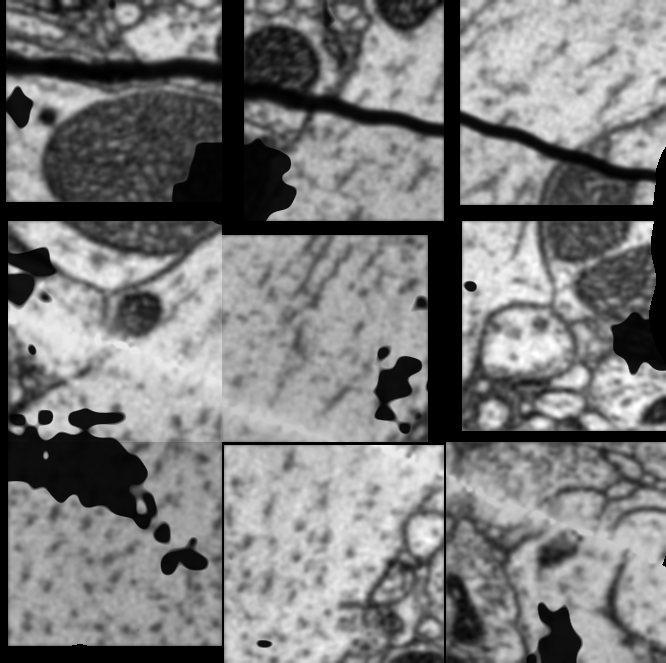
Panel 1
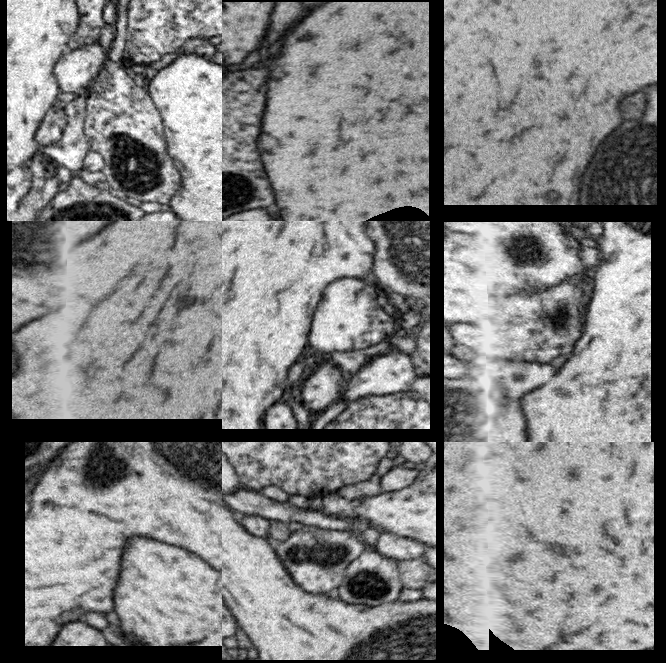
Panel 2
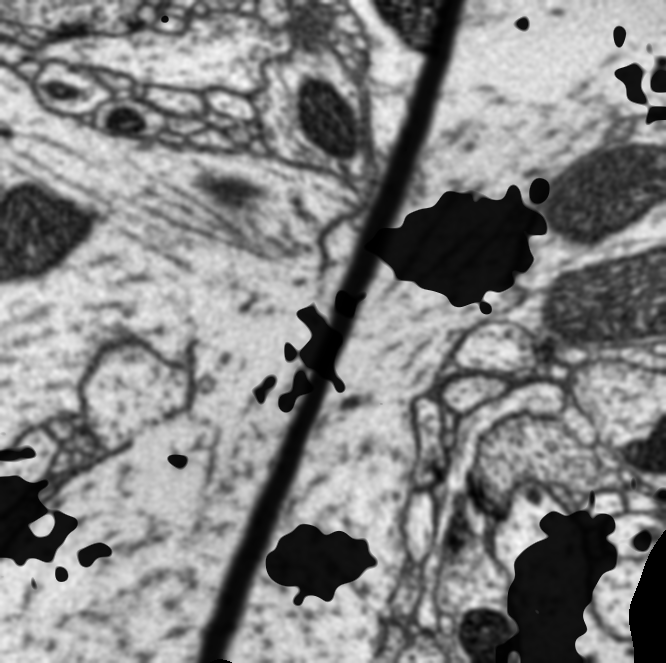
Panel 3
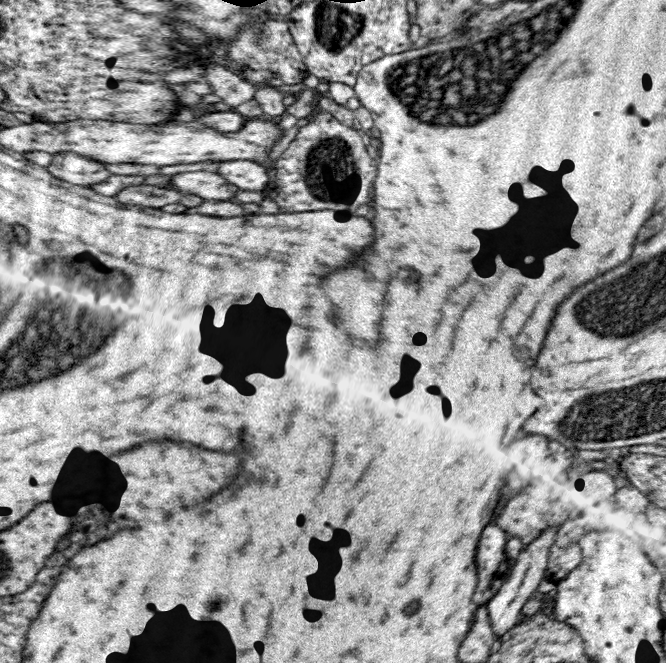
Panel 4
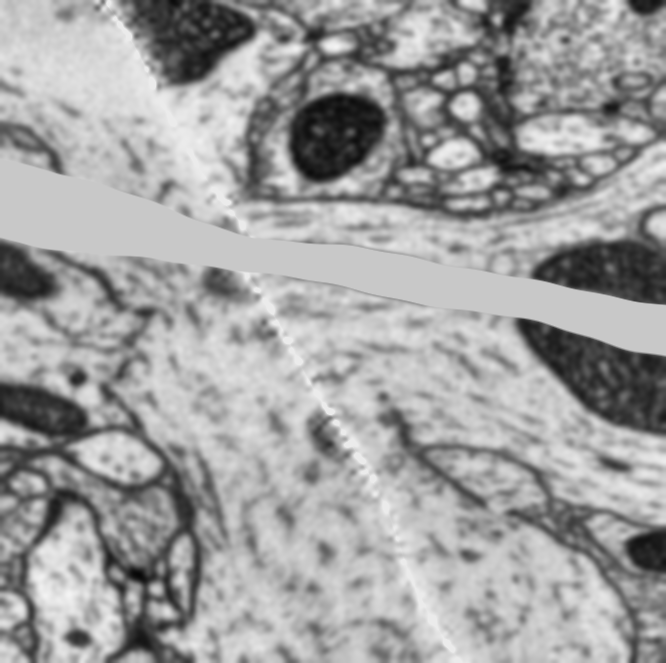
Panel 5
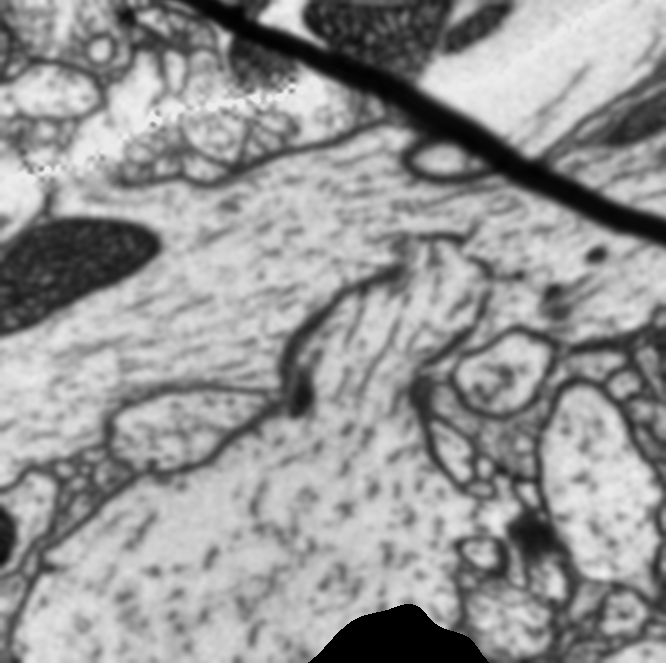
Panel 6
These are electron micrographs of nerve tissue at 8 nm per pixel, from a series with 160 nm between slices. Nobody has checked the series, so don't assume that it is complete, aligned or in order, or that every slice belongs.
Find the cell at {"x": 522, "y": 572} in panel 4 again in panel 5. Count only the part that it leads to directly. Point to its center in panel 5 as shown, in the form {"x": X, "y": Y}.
{"x": 155, "y": 612}

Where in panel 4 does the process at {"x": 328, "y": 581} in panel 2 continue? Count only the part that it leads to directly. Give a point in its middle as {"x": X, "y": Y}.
{"x": 72, "y": 169}

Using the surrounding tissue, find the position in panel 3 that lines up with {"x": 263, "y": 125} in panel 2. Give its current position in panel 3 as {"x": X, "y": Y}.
{"x": 0, "y": 578}

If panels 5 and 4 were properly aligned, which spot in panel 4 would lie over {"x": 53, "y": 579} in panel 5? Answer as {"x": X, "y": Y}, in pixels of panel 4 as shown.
{"x": 624, "y": 562}

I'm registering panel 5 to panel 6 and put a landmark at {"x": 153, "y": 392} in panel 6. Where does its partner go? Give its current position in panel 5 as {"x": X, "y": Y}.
{"x": 499, "y": 459}

